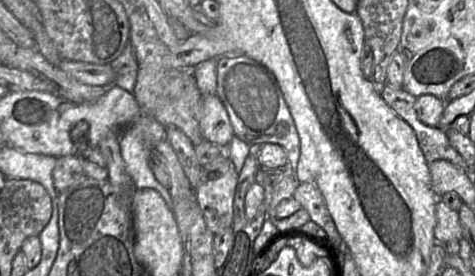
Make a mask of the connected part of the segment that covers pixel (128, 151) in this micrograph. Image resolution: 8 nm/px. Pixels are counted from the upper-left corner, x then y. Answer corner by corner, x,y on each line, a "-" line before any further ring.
141,110
139,120
121,135
120,151
136,188
156,190
173,211
173,199
169,190
156,179
149,166
154,145
164,139
166,139
166,127

